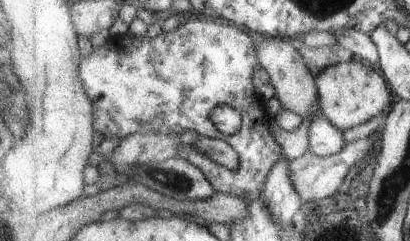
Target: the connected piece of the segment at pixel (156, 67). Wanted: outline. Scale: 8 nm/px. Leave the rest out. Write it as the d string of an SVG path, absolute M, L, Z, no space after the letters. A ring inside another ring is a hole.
M197 16L195 19L192 17L189 21L181 23L177 29L168 33L164 31L156 37L148 37L148 35L136 37L126 33L109 38L106 45L96 47L90 55L84 55L80 61L80 77L93 103L96 131L103 139L117 137L121 140L132 137L136 133L158 133L172 137L186 135L188 131L207 135L212 139L221 139L238 153L239 167L233 170L226 169L214 163L210 157L194 153L196 167L199 167L206 177L210 177L216 189L222 189L225 194L260 199L270 171L276 167L276 163L280 163L282 157L286 156L268 129L268 120L271 120L272 116L276 118L274 113L276 105L260 98L254 85L254 73L256 67L260 67L255 40L255 35L243 26L232 25L226 21L220 23L214 19L198 19ZM218 105L229 105L242 115L241 131L224 135L212 123L212 111Z

